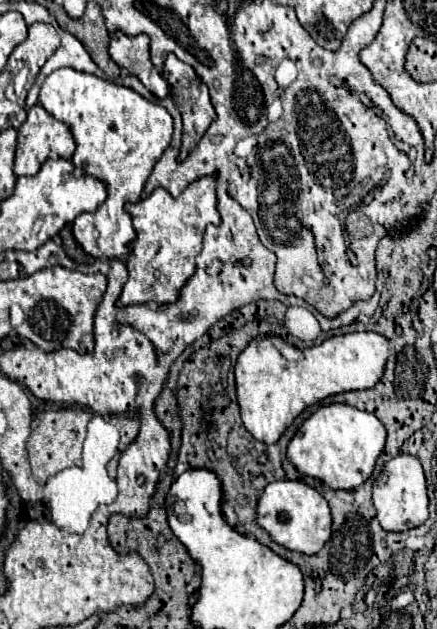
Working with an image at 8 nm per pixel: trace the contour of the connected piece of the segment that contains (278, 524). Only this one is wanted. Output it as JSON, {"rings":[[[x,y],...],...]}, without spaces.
{"rings":[[[281,480],[269,484],[257,504],[257,522],[275,542],[303,554],[317,554],[331,538],[331,512],[327,500],[311,486],[299,480]]]}

